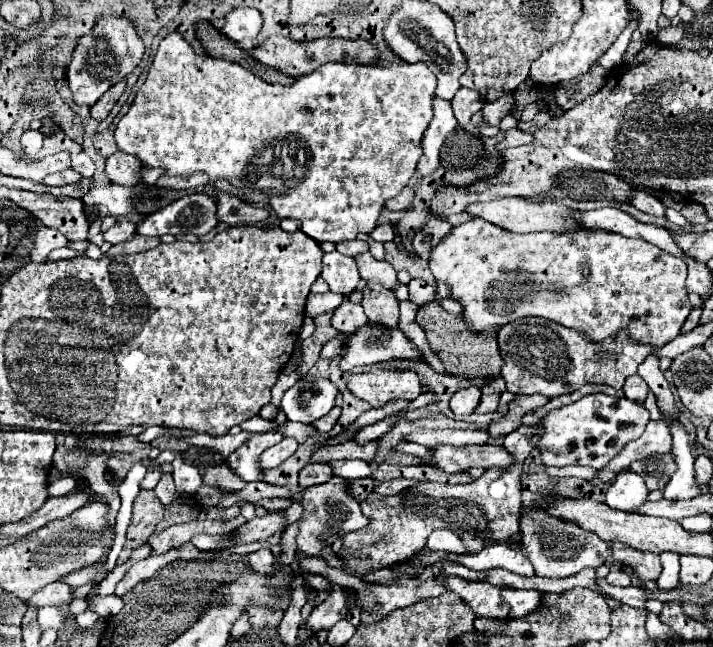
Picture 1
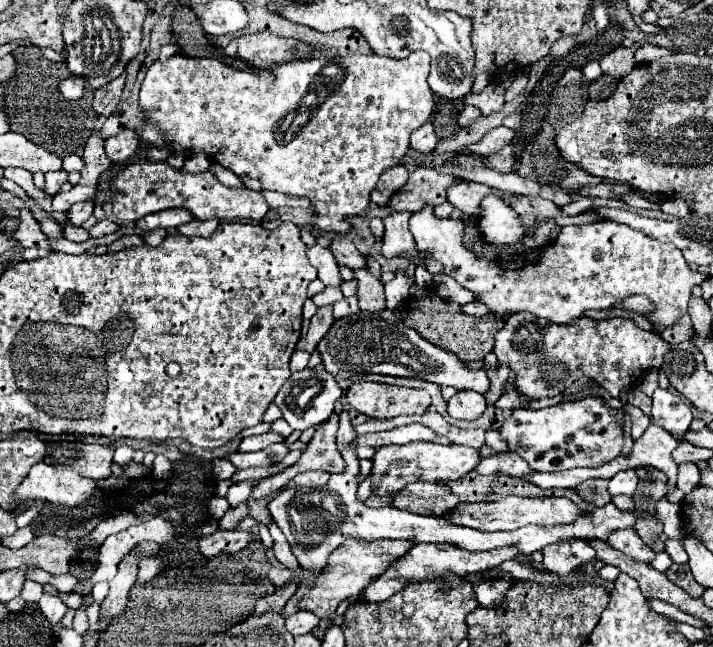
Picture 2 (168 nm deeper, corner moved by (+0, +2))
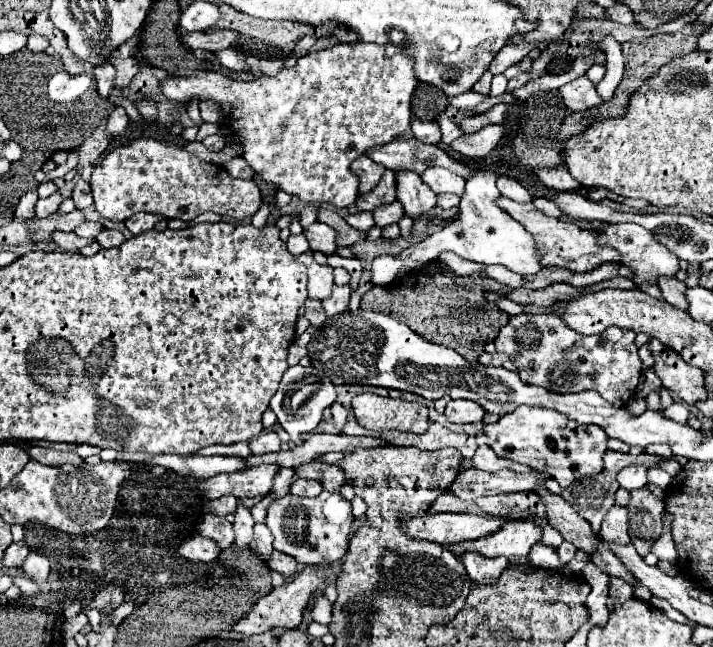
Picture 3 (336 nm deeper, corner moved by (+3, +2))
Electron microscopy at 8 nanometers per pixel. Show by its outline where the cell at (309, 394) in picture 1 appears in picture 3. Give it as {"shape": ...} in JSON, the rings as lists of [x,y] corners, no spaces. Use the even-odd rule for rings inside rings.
{"shape":[[[296,364],[284,372],[280,388],[270,400],[270,410],[278,416],[278,424],[292,438],[300,438],[302,434],[308,434],[318,426],[318,422],[322,420],[322,412],[328,406],[332,406],[334,400],[336,400],[336,392],[334,392],[334,384],[330,382],[330,378],[320,378],[318,370],[314,366],[304,368],[304,366]]]}

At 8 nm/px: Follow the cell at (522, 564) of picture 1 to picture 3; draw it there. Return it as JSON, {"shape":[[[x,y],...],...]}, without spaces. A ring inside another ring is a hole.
{"shape":[[[538,542],[538,544],[530,550],[530,562],[532,562],[534,566],[548,568],[548,570],[558,570],[558,568],[564,566],[564,564],[560,562],[558,554],[556,554],[556,548],[546,546],[546,544],[542,544],[542,542]]]}

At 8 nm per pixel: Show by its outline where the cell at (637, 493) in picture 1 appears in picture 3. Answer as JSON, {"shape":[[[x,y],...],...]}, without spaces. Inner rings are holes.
{"shape":[[[626,466],[618,474],[618,484],[626,490],[642,488],[642,486],[646,486],[646,482],[648,482],[648,478],[646,478],[646,468],[644,466]]]}

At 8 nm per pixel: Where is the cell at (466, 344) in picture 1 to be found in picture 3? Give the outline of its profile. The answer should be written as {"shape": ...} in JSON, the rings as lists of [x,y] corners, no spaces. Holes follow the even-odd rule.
{"shape":[[[436,262],[434,270],[412,270],[410,276],[406,274],[390,286],[376,286],[368,290],[362,296],[360,308],[370,308],[388,314],[394,320],[406,324],[418,336],[434,344],[444,344],[456,350],[468,362],[476,362],[478,356],[484,352],[484,346],[492,342],[498,336],[500,328],[506,326],[506,322],[510,320],[504,310],[496,308],[486,300],[486,290],[484,286],[480,286],[486,284],[486,278],[488,276],[482,272],[454,280],[452,270],[446,264]]]}

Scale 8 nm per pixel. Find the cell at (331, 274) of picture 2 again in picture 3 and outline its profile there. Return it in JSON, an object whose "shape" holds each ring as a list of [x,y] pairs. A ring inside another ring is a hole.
{"shape":[[[290,234],[290,238],[286,240],[286,248],[288,248],[290,254],[298,256],[298,254],[302,254],[302,252],[308,250],[308,240],[302,234],[298,234],[298,236],[292,236]]]}

